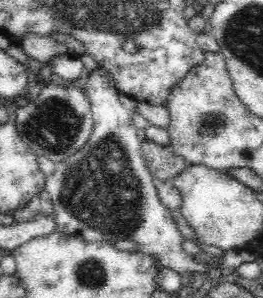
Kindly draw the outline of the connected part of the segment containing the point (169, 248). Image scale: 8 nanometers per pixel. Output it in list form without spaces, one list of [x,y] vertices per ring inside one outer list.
[[[98,66],[87,70],[81,83],[91,106],[91,133],[78,152],[55,163],[52,176],[46,176],[45,190],[52,197],[57,230],[90,243],[130,240],[136,252],[152,256],[159,268],[168,268],[181,277],[186,272],[192,276],[202,272],[182,248],[185,238],[172,211],[158,195],[156,180],[141,151],[142,141],[137,136],[131,112],[120,101],[114,75]]]

